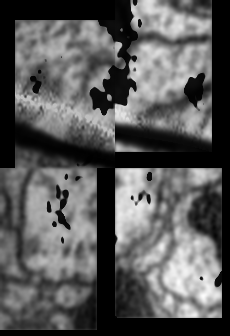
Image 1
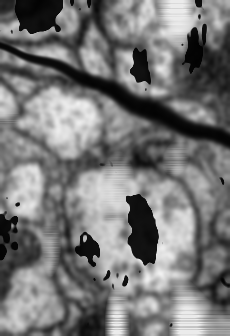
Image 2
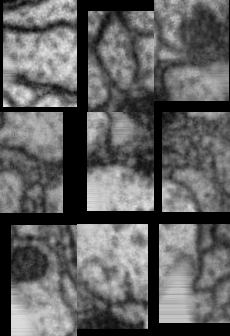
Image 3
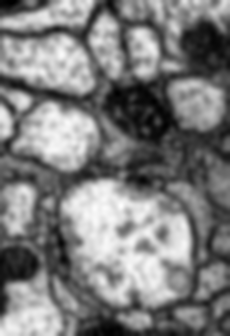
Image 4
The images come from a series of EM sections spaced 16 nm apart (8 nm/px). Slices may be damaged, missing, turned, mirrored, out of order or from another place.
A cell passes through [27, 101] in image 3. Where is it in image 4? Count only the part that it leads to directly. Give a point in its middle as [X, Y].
[19, 98]

